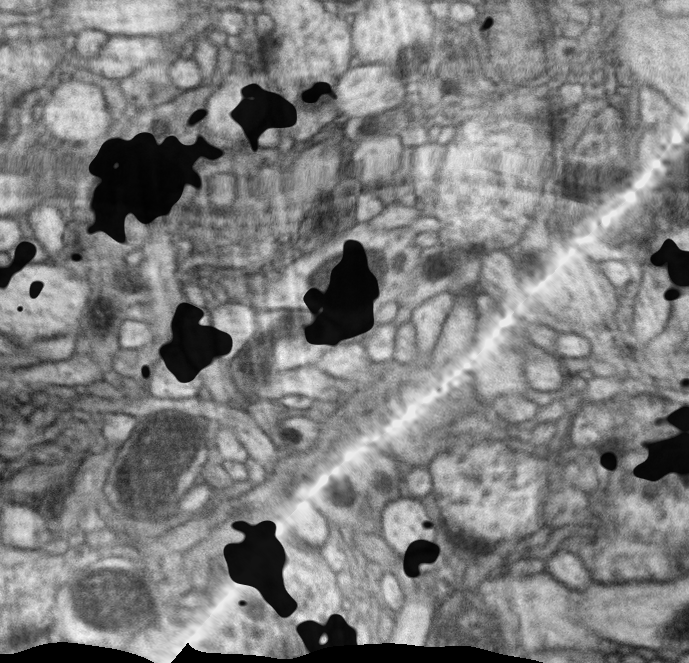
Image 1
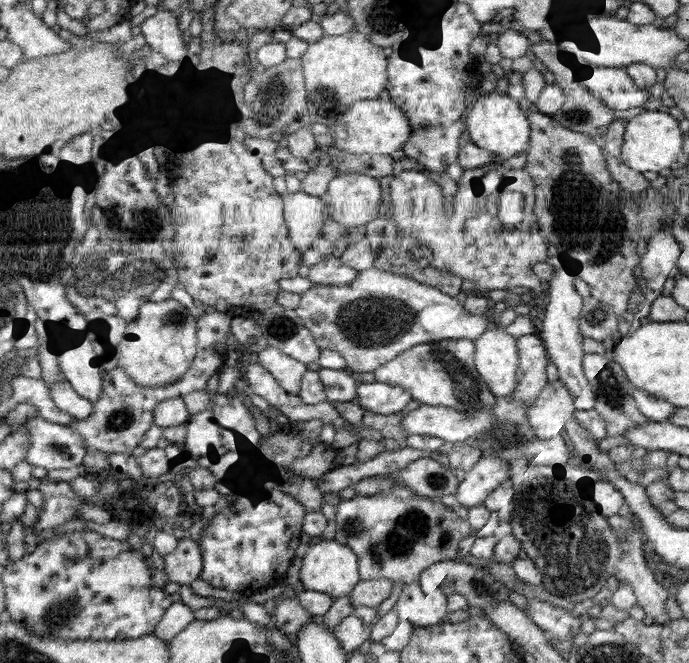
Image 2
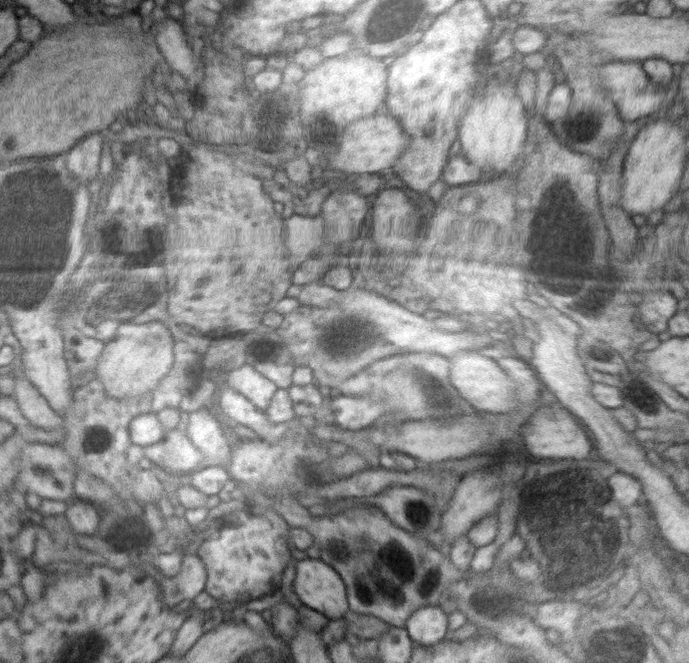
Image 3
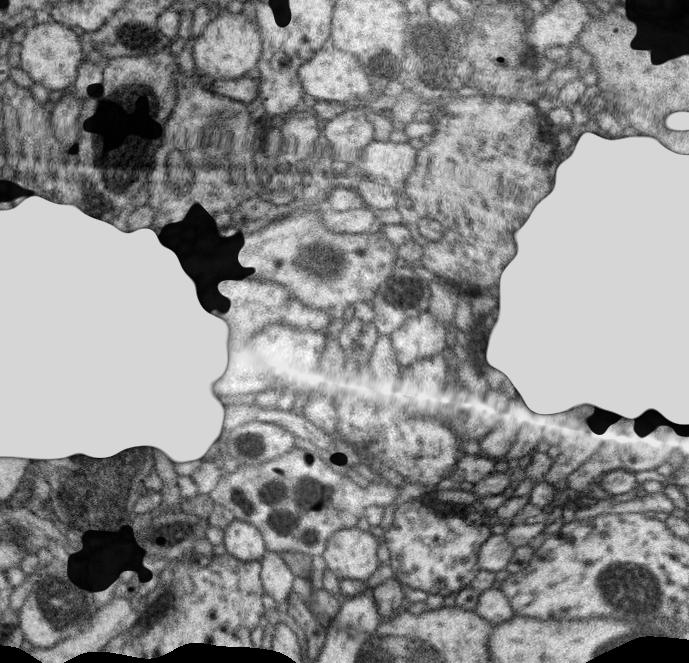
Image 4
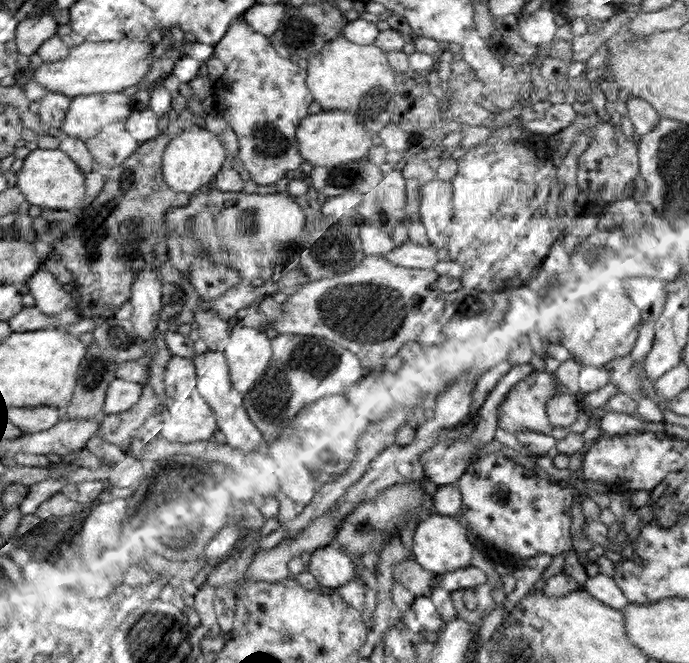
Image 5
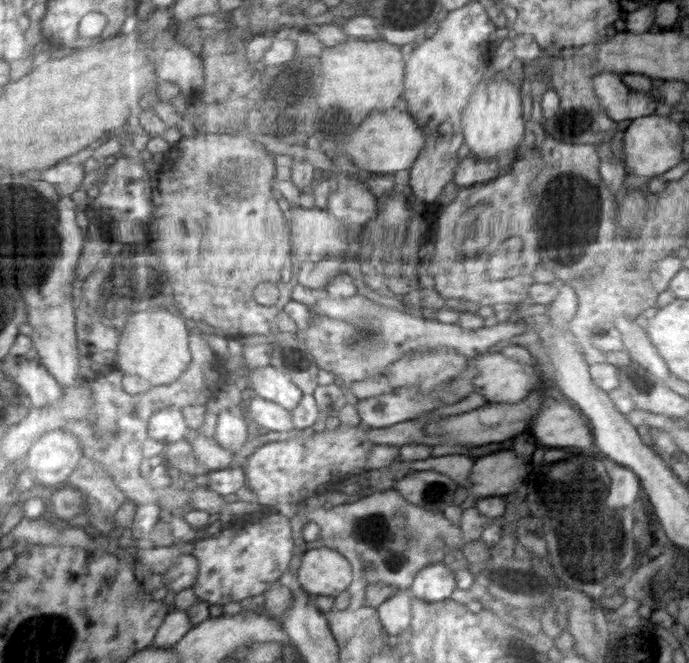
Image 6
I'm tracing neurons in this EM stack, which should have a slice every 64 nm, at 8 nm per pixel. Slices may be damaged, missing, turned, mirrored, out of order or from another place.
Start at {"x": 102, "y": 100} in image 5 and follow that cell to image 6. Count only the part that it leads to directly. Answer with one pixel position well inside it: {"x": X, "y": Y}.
{"x": 623, "y": 103}

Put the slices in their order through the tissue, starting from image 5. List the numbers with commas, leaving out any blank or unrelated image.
5, 1, 2, 3, 4, 6

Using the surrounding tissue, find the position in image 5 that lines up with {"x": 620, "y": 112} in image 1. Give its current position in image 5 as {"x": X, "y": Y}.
{"x": 614, "y": 127}

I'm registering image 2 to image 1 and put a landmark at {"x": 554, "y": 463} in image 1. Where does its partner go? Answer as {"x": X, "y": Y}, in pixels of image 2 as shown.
{"x": 194, "y": 525}

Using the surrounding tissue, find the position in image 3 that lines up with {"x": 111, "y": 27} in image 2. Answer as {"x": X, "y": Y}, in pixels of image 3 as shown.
{"x": 124, "y": 17}

